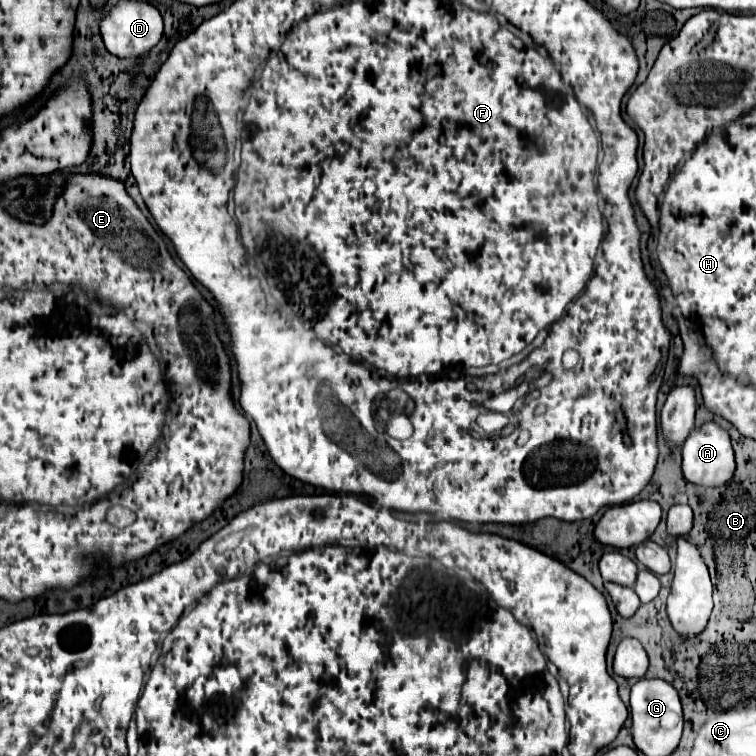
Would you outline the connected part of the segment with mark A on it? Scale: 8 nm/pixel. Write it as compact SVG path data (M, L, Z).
M706 422L700 430L694 430L690 438L682 446L682 472L684 478L692 484L698 486L708 486L708 488L718 488L724 486L736 470L734 462L734 450L730 444L730 436L724 428L720 428L714 422Z

